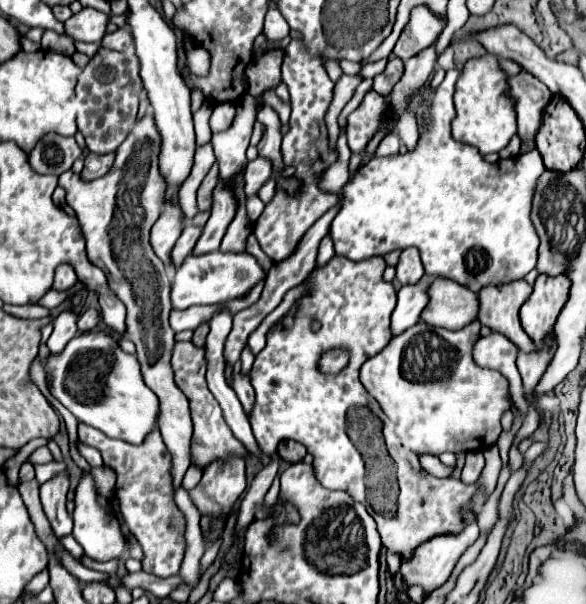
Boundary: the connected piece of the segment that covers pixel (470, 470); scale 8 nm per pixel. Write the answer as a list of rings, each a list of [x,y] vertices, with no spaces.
[[[481,450],[467,452],[467,462],[465,462],[461,480],[463,480],[465,484],[475,484],[475,480],[479,478],[483,466],[485,466],[485,458],[483,458],[483,452],[481,452]]]

